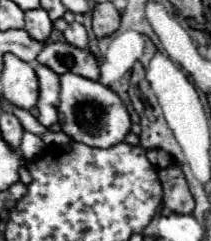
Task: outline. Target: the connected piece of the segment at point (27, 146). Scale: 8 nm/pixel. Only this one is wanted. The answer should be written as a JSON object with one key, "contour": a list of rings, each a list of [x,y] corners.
{"contour":[[[25,131],[25,135],[23,135],[23,143],[21,143],[21,147],[19,147],[21,155],[23,155],[27,161],[31,161],[31,159],[35,159],[43,149],[45,149],[45,143],[43,143],[37,135]]]}

